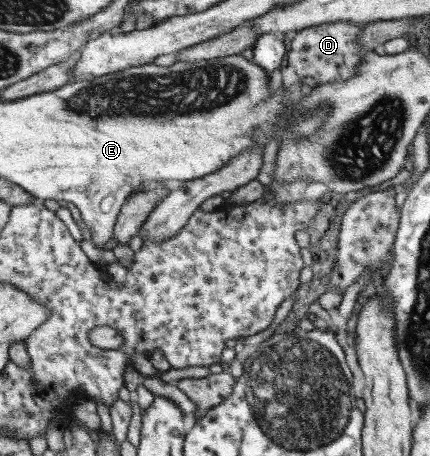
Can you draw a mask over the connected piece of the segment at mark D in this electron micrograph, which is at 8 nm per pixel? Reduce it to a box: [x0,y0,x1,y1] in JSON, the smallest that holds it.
[284,20,366,87]

